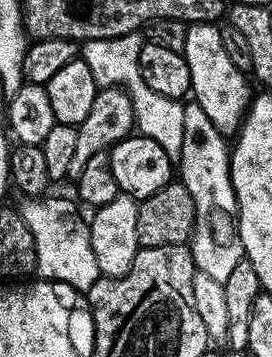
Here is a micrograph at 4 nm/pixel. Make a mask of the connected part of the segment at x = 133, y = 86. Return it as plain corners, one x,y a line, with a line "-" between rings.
141,33
125,34
108,40
92,40
83,42
80,46
80,57
86,61
88,68
92,68
92,76
96,76
99,88
117,86
125,90
130,97
134,112
134,121
137,131
145,138
150,138
164,149
171,162
182,159
184,140
184,104
177,98
160,96
144,84
140,76
138,61
140,48
144,41

